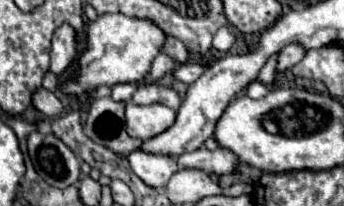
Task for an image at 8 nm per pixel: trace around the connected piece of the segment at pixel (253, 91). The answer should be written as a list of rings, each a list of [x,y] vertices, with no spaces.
[[[258,80],[253,81],[246,88],[246,94],[253,99],[262,98],[266,96],[268,92],[268,87]]]

